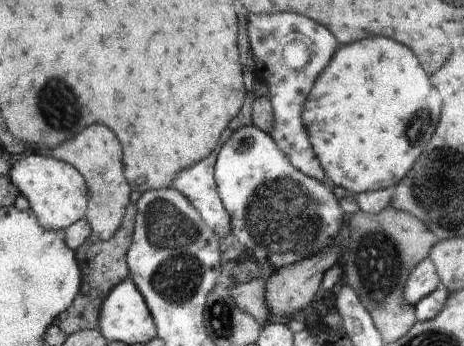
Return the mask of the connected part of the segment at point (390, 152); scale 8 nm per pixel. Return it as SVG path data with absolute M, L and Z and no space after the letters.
M368 37L342 47L334 55L308 93L301 117L329 182L358 195L397 186L428 145L440 119L440 107L442 99L438 91L430 85L416 55L408 47L392 39Z

